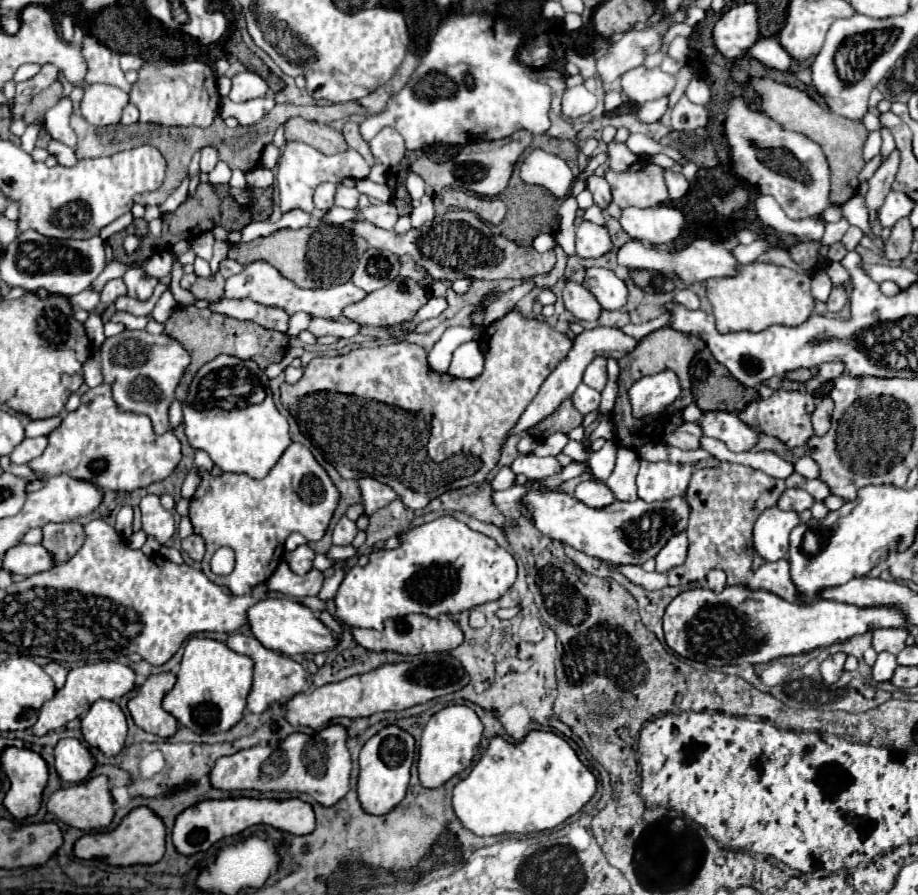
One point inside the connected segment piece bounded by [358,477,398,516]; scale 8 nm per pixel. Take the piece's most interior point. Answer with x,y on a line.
375,495

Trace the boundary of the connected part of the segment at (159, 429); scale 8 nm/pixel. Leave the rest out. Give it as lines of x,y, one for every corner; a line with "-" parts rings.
124,330
116,336
106,338
100,348
100,356
104,384
110,384
112,398
118,408
124,412
148,416
156,434
168,432
168,410
176,398
176,386
180,384
190,364
190,354
182,348
182,344
170,338
168,334

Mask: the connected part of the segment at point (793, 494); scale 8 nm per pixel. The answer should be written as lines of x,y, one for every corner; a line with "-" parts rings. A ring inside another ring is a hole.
786,488
782,498
778,500
778,506
782,510
794,510
798,514
812,508
812,504
814,504
814,498
806,490
798,490
798,488

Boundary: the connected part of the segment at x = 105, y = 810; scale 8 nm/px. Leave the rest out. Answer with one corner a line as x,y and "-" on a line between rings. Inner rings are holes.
94,776
82,784
54,792
48,800
48,812
52,812
64,824
68,824
72,828
80,828
84,832
94,832
94,830
102,830
102,828
110,826
110,822
114,818
114,800
110,794
108,778
106,776

